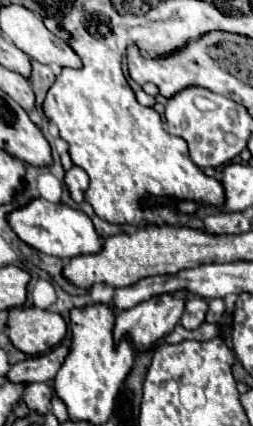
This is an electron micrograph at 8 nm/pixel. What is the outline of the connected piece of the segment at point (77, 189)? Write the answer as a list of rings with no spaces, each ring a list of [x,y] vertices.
[[[73,166],[69,172],[65,172],[65,184],[67,184],[69,196],[75,202],[83,202],[83,192],[87,190],[89,178],[85,178],[85,172],[79,166]]]

